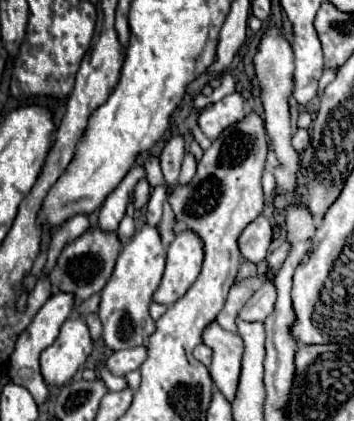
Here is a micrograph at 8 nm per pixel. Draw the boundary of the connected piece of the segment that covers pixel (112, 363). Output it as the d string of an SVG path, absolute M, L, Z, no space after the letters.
M137 345L137 347L131 347L131 349L115 351L111 357L105 359L105 365L115 375L127 375L129 371L139 369L145 359L147 359L147 347L145 345Z

